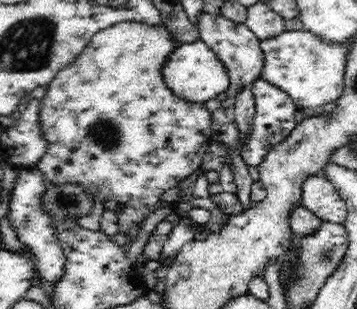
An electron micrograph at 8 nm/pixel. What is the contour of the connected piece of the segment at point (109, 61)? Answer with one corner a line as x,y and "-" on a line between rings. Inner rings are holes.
122,22
113,27
98,31
83,50
82,53
70,65
64,67
57,72
52,81
47,85
46,96
40,100
38,105
37,121
39,121
41,137
45,141
45,152
40,159
32,167
40,170
48,181
53,185
63,185
63,183
72,183
78,185
88,195
91,195
94,203
97,201
104,201
104,199
114,199
120,201
114,209
116,215
122,215
120,221
120,231
130,231
132,221
142,221
144,215
140,215
140,211
144,211
144,207
140,207
140,203
132,203
132,201
142,201
144,205
148,205
152,211
156,207
156,203
161,201
162,193
176,187
179,181
182,181
187,175
194,173
200,169
206,149
210,144
211,139
211,112
202,103
188,103
184,99
178,98
168,89
164,83
164,78
161,77
161,65
164,64
165,59
170,52
174,51
179,46
170,31
162,24
158,27
148,27
138,22

